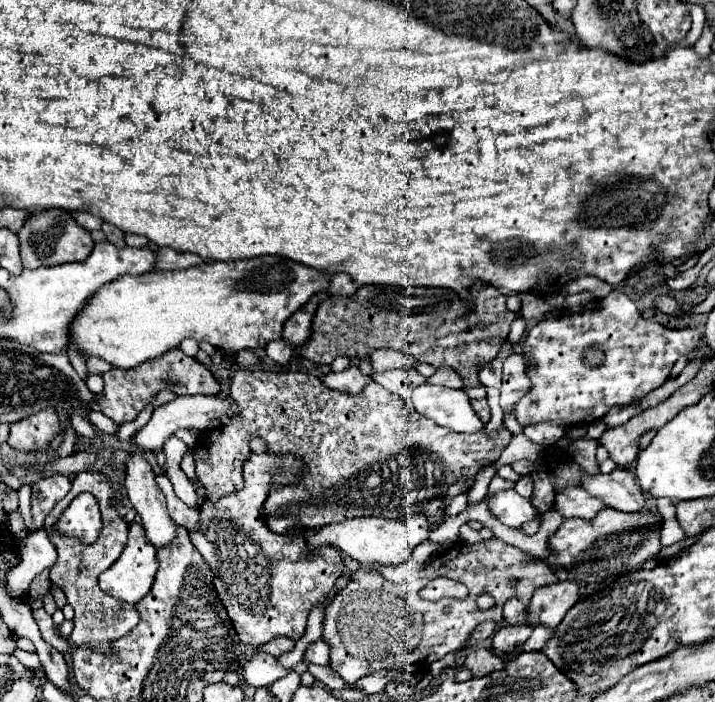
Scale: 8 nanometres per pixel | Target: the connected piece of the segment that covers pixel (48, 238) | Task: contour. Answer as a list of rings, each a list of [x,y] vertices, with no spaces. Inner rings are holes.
[[[46,209],[40,213],[30,213],[18,237],[20,237],[20,255],[26,269],[84,261],[92,253],[92,247],[94,247],[90,233],[84,227],[80,227],[74,221],[72,213],[66,209]]]

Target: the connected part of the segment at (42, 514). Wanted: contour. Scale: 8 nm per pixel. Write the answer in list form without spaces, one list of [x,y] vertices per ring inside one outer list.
[[[52,475],[32,483],[32,523],[36,529],[44,527],[50,509],[70,491],[72,483],[66,475]]]

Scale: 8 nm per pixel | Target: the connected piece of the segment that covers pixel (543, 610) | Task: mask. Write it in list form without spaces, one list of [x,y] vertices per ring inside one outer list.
[[[558,581],[552,585],[538,587],[530,599],[528,615],[530,623],[542,623],[546,627],[556,627],[570,607],[578,601],[578,583],[576,581]]]

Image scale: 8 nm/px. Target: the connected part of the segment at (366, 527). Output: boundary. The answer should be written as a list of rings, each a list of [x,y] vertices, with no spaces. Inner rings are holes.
[[[416,513],[406,519],[386,519],[386,517],[354,517],[344,519],[340,523],[332,523],[322,527],[318,533],[308,537],[310,549],[318,549],[320,545],[334,545],[342,553],[348,553],[352,559],[360,561],[362,565],[398,565],[404,563],[418,543],[428,541],[430,525],[424,513]]]

